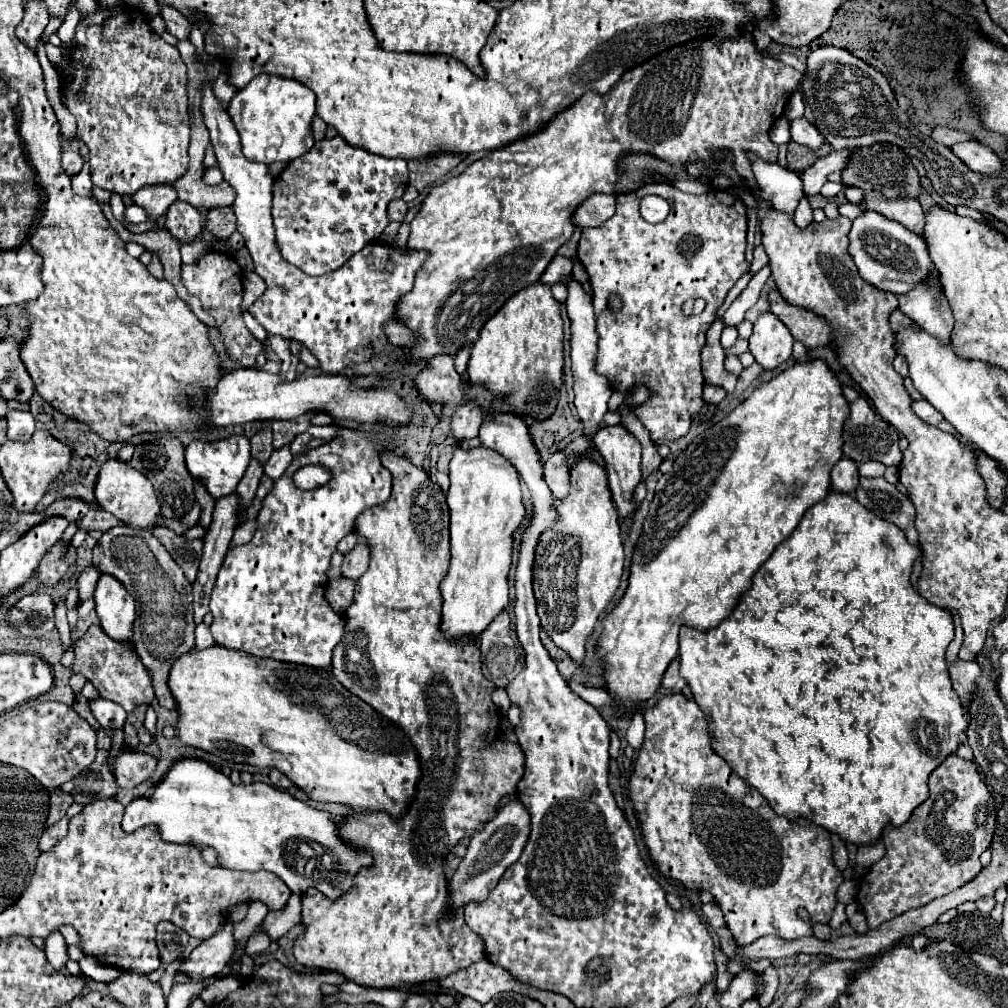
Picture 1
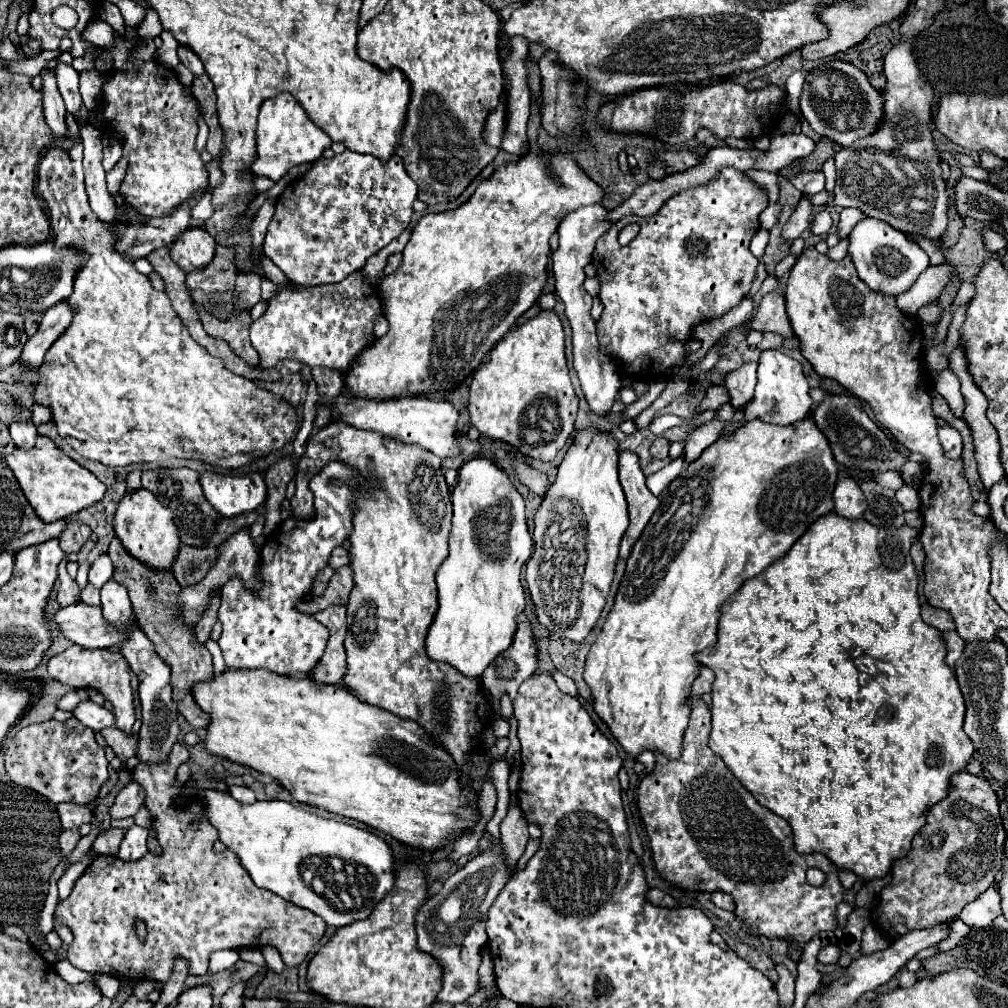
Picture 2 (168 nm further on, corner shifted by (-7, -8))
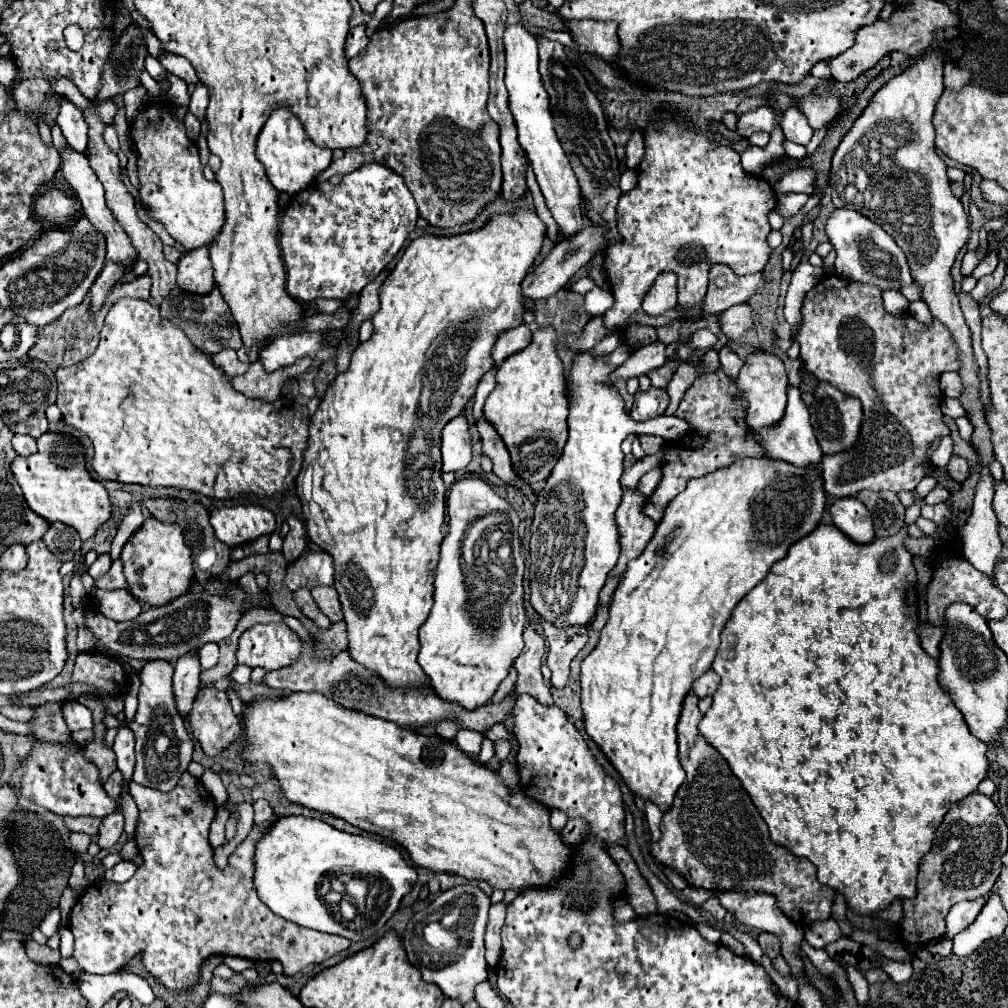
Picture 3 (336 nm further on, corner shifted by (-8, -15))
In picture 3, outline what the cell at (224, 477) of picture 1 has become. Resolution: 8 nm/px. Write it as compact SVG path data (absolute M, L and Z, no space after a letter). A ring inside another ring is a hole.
M231 506L231 508L221 508L211 512L211 526L215 530L215 536L219 542L227 544L229 548L247 544L257 540L259 536L271 536L275 532L275 516L261 506Z

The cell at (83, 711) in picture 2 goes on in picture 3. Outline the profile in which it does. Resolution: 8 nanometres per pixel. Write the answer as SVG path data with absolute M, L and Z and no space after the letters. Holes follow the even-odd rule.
M65 700L61 702L61 712L67 722L69 730L83 730L83 728L93 728L93 716L89 708L79 704L77 700Z

